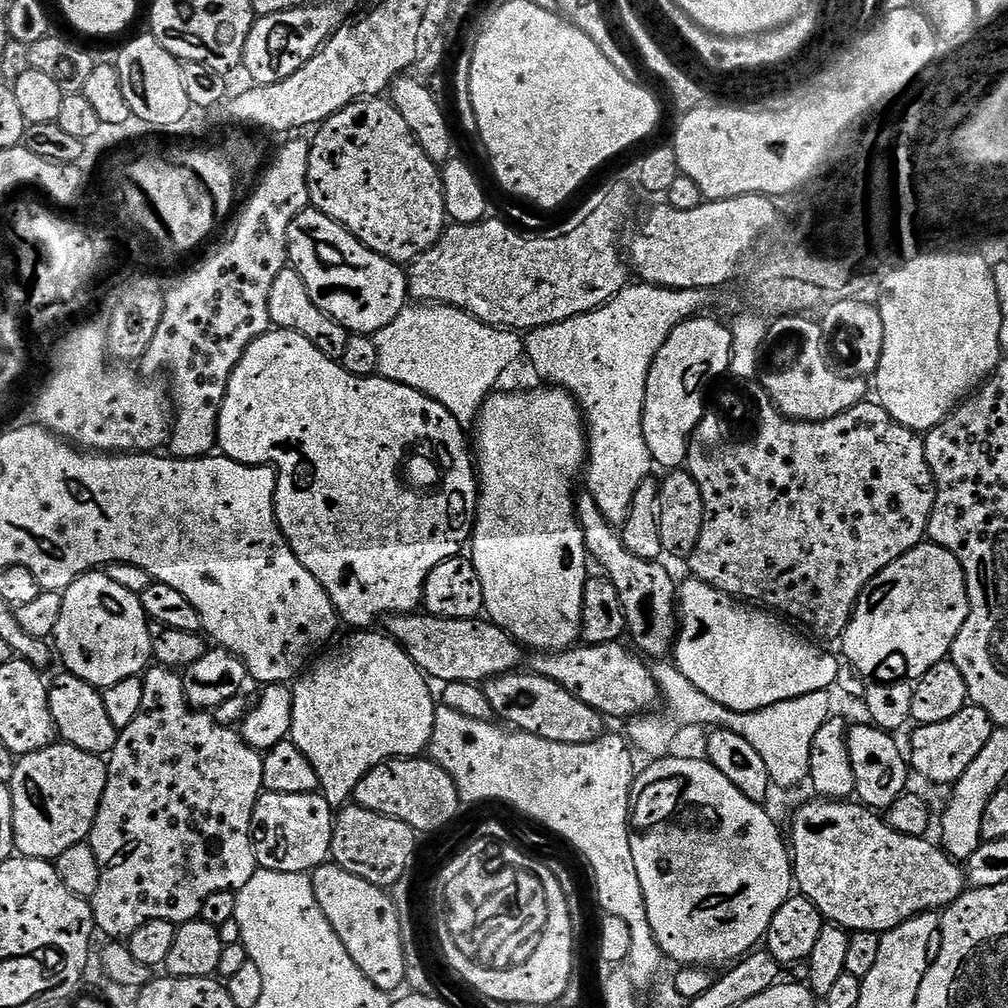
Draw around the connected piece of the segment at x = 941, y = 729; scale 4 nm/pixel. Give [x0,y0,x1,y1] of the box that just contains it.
[910,706,994,786]

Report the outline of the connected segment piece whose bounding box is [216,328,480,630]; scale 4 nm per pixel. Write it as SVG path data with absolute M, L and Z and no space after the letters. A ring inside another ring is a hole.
M276 328L270 330L266 334L262 334L253 344L248 347L246 354L242 354L242 358L238 362L238 366L234 370L234 374L228 383L226 390L226 398L222 402L222 410L220 411L220 421L218 422L218 434L216 435L218 441L218 448L223 455L229 456L231 460L237 460L243 464L267 464L276 469L276 521L282 530L282 534L288 540L290 550L294 550L294 554L298 558L298 562L302 562L302 566L306 566L306 570L310 570L310 574L314 574L314 578L318 578L318 582L326 590L326 594L330 598L330 602L336 607L337 617L341 621L344 620L348 624L353 624L351 627L356 630L368 630L373 627L372 624L376 619L387 617L389 614L412 614L417 611L424 603L424 583L430 573L436 569L442 562L446 562L450 558L461 555L469 547L472 531L476 525L476 504L480 501L480 485L478 483L478 472L474 467L474 456L470 451L470 444L464 441L464 432L466 432L465 425L458 422L458 418L454 418L454 414L450 414L450 410L446 410L446 406L442 406L438 402L434 402L434 398L430 398L426 394L422 394L418 390L414 390L410 386L402 386L393 380L387 380L385 376L355 376L350 374L337 361L326 358L326 354L322 354L322 350L318 350L318 346L314 346L314 342L310 342L310 338L302 338L302 334L291 332L285 328ZM440 436L440 456L438 455L438 464L442 469L442 487L439 490L417 490L406 483L405 477L402 475L402 469L409 459L412 447L415 446L419 440L436 440Z

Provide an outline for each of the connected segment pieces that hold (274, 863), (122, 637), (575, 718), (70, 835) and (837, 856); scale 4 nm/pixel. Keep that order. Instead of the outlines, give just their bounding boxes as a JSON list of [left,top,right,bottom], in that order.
[[252,791,334,873],[54,571,153,689],[482,670,605,744],[10,742,108,862],[790,798,966,934]]

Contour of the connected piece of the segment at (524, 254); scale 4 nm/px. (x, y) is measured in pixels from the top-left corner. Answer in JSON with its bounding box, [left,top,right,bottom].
[407,184,636,330]

